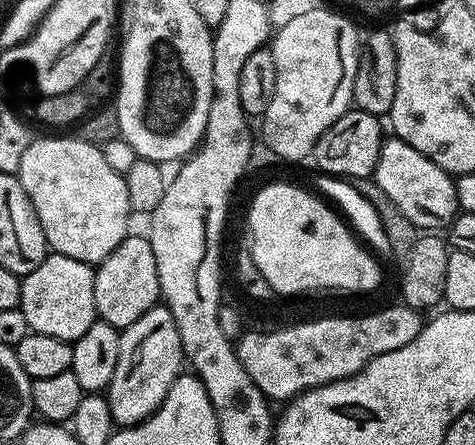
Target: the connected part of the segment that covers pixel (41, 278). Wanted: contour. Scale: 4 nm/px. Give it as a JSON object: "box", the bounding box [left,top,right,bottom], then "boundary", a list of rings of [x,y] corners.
{"box":[18,252,98,343],"boundary":[[[49,252],[48,256],[34,271],[30,271],[20,282],[20,304],[18,308],[26,317],[29,330],[42,335],[54,335],[75,343],[98,320],[94,307],[93,266],[85,261],[70,259],[61,253]]]}

